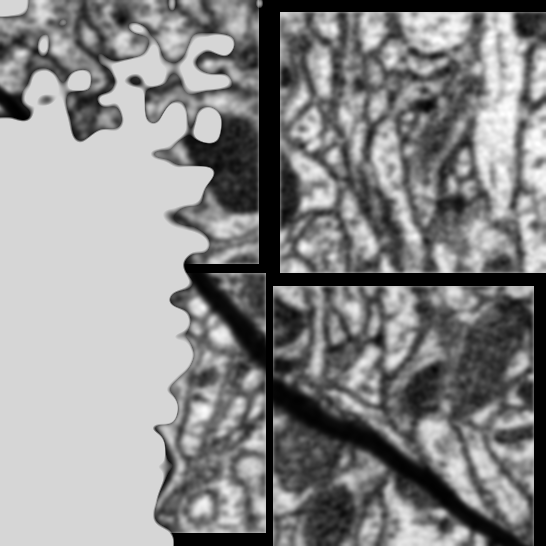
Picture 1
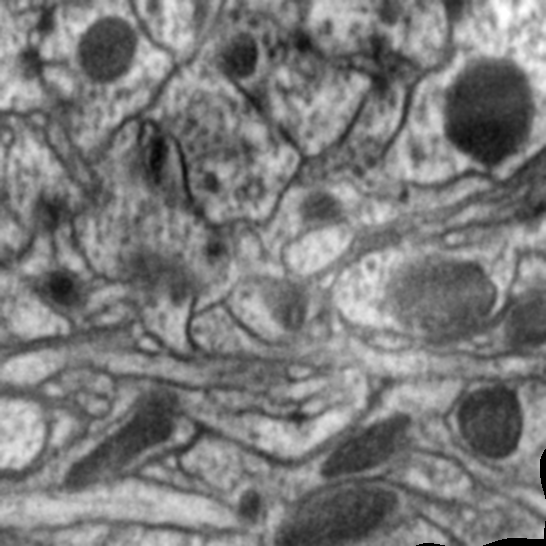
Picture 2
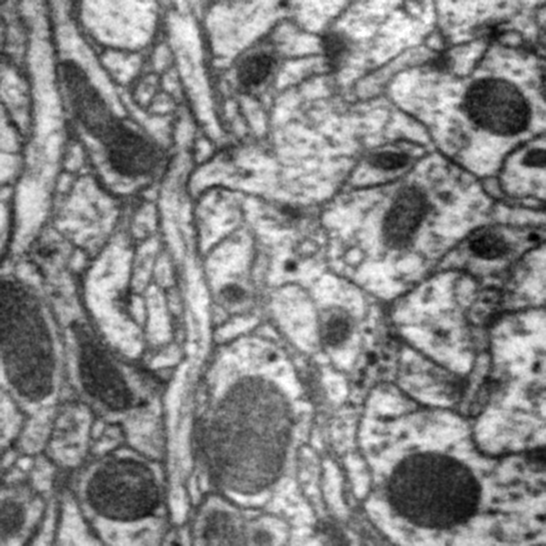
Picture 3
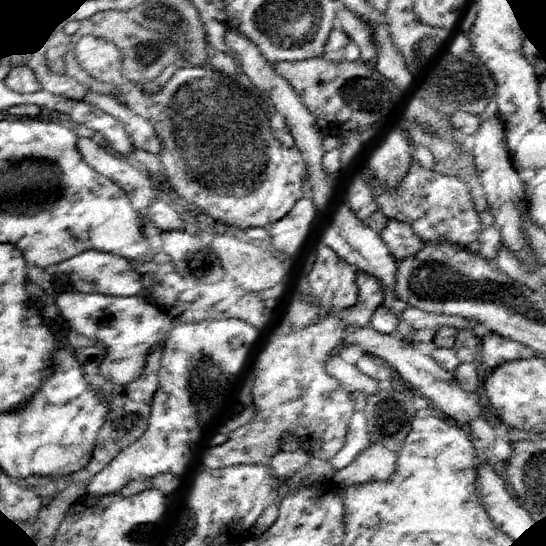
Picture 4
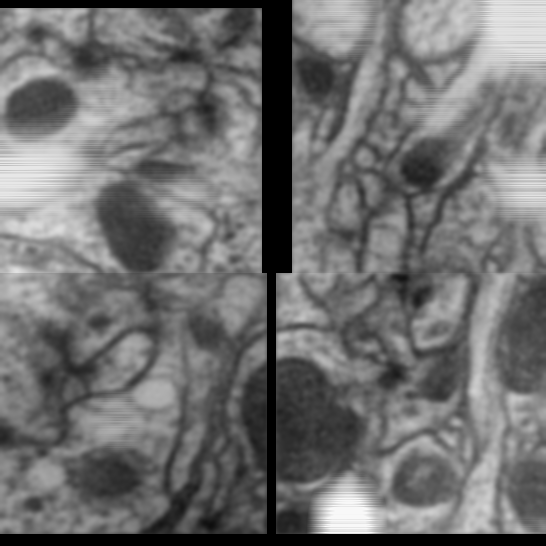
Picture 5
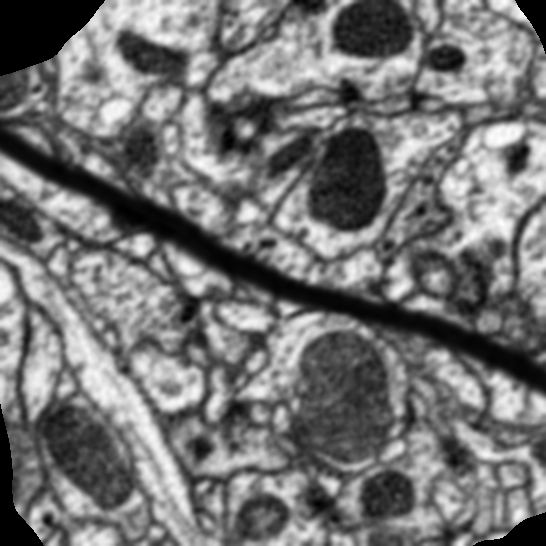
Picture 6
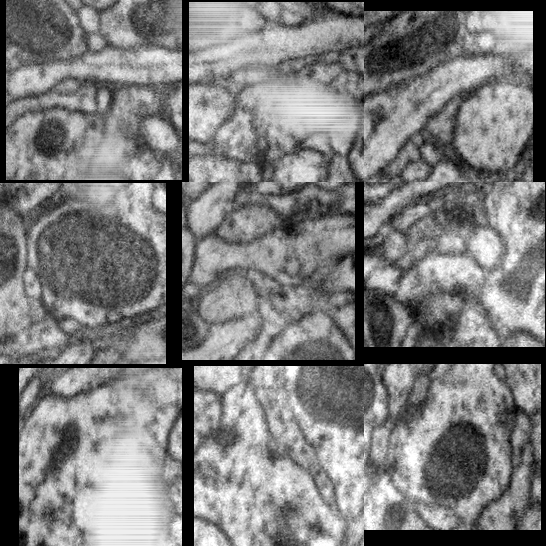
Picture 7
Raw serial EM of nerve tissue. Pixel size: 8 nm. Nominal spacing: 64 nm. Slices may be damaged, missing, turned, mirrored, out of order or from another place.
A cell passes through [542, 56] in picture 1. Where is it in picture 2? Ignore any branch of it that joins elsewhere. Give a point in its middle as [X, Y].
[79, 538]

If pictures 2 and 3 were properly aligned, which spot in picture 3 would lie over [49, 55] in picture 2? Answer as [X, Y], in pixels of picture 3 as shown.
[494, 52]

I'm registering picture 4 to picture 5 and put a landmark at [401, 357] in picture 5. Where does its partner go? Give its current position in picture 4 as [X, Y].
[346, 135]

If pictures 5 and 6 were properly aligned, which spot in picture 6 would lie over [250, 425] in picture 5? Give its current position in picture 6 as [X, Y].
[381, 380]

